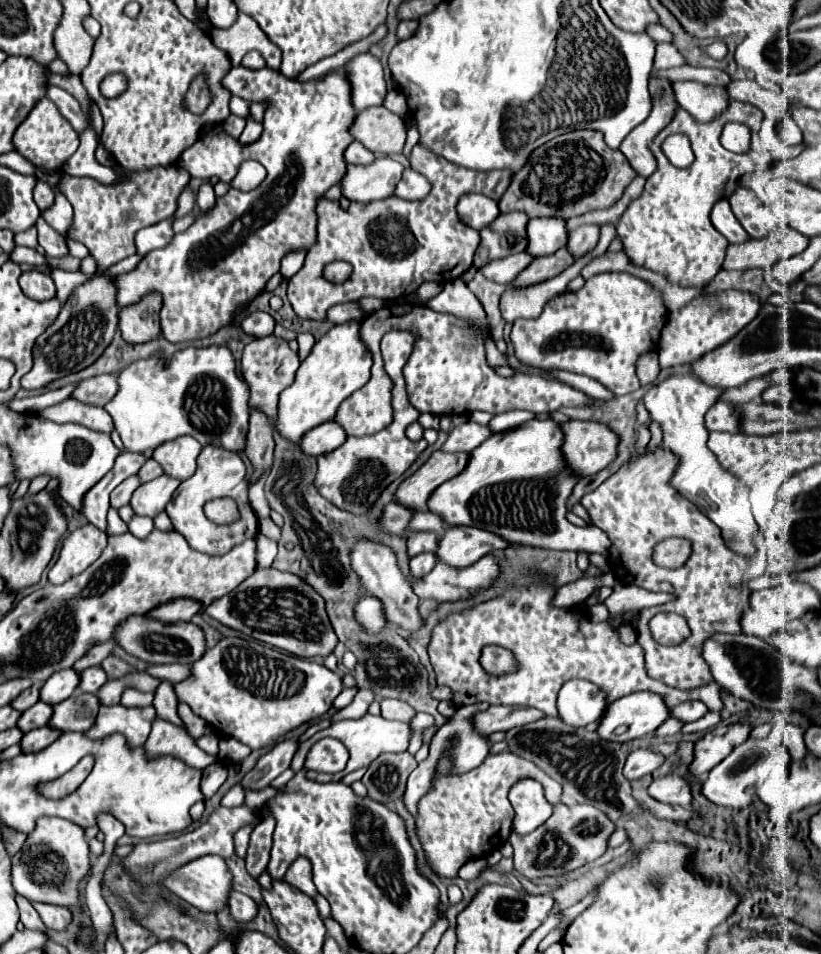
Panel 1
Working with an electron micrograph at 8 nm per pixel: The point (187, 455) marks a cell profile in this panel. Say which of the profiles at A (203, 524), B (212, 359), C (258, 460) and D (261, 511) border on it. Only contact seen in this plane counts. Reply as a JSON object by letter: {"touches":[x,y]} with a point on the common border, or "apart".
{"A":{"touches":[195,465]},"B":{"touches":[178,437]},"C":"apart","D":"apart"}

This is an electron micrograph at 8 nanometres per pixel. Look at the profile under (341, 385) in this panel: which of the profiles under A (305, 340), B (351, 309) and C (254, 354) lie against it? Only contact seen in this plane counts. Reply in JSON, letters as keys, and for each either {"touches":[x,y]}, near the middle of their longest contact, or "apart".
{"A":{"touches":[309,352]},"B":{"touches":[347,320]},"C":{"touches":[285,388]}}

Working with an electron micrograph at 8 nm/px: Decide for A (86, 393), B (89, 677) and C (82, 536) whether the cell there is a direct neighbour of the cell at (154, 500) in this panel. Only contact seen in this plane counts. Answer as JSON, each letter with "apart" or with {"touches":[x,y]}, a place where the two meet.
{"A":"apart","B":"apart","C":"apart"}

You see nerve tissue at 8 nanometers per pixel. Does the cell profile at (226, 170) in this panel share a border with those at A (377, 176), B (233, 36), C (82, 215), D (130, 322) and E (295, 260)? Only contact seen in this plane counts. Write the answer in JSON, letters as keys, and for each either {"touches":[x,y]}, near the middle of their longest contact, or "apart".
{"A":{"touches":[343,173]},"B":{"touches":[271,68]},"C":{"touches":[185,169]},"D":{"touches":[160,309]},"E":{"touches":[288,255]}}

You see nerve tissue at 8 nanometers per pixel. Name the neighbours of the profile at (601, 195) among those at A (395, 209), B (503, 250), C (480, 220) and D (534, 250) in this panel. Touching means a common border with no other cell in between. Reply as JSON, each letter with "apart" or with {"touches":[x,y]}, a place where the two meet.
{"A":{"touches":[506,189]},"B":{"touches":[517,211]},"C":{"touches":[498,206]},"D":{"touches":[549,216]}}

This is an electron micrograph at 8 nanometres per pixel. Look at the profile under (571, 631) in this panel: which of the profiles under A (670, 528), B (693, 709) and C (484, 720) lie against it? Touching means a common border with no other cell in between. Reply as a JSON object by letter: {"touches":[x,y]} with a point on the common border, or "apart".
{"A":{"touches":[661,680]},"B":{"touches":[692,700]},"C":{"touches":[520,705]}}

